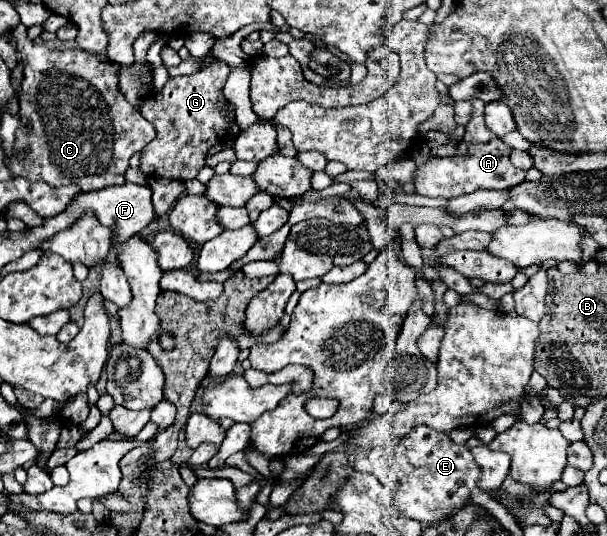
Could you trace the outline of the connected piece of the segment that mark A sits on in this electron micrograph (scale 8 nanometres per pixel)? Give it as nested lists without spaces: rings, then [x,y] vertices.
[[[473,103],[473,119],[465,127],[465,137],[457,145],[457,153],[449,157],[437,157],[427,161],[417,169],[417,179],[415,179],[415,191],[425,197],[441,197],[441,199],[451,199],[459,197],[465,193],[473,193],[477,189],[511,189],[525,181],[527,171],[517,169],[511,163],[511,147],[497,139],[491,129],[485,125],[483,117],[483,103]]]

